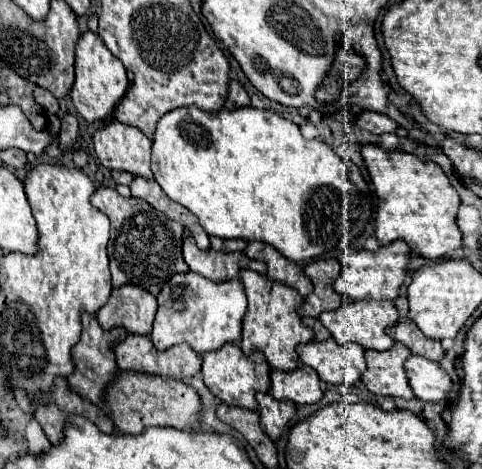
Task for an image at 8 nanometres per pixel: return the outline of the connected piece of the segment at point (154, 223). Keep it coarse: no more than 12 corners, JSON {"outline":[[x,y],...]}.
{"outline":[[92,195],[112,223],[112,285],[158,295],[186,273],[184,227],[136,197]]}

